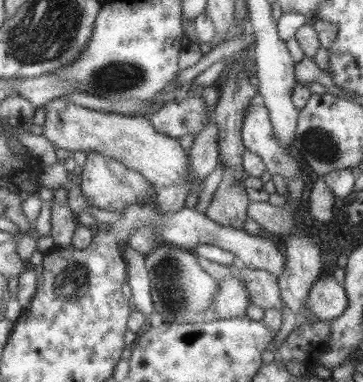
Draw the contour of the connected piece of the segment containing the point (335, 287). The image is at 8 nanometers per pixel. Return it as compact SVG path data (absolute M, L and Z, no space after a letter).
M320 275L308 290L305 307L316 320L329 322L339 317L347 304L342 283L332 275Z

